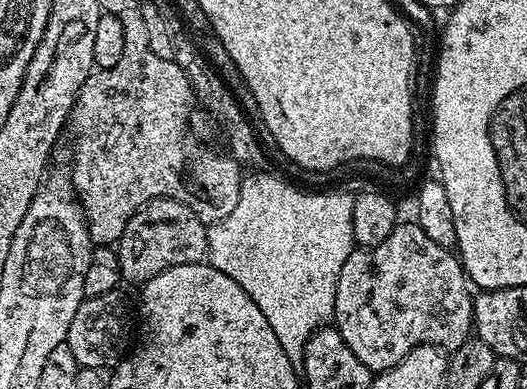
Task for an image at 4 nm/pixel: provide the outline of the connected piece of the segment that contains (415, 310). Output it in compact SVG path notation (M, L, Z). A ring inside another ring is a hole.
M401 221L382 244L353 249L346 264L342 264L334 300L334 325L350 352L354 352L368 370L389 370L416 346L438 346L445 352L457 350L474 330L473 297L473 287L459 257L449 247L434 244L415 221Z

